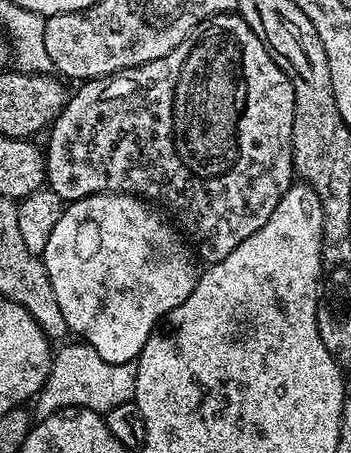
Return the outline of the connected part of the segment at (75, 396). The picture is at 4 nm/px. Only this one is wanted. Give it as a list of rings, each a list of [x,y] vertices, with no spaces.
[[[75,340],[72,343],[72,346],[63,346],[60,350],[58,347],[54,351],[49,376],[33,402],[36,419],[48,418],[68,408],[96,410],[105,416],[117,408],[117,404],[125,404],[134,399],[137,380],[135,362],[109,364],[109,360],[101,360],[101,356],[97,356],[95,349],[86,342]]]

